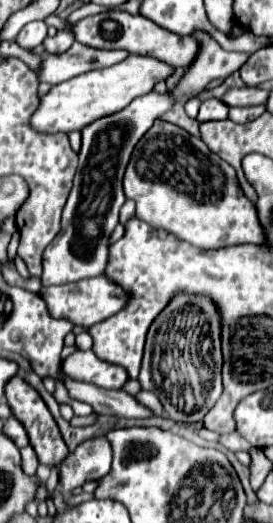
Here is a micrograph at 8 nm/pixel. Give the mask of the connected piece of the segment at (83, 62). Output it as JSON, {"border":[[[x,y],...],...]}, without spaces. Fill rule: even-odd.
{"border":[[[75,41],[65,53],[45,53],[43,55],[39,81],[57,85],[57,83],[63,83],[75,75],[87,73],[91,69],[111,67],[111,65],[123,61],[127,55],[129,53],[95,49],[95,47]]]}

